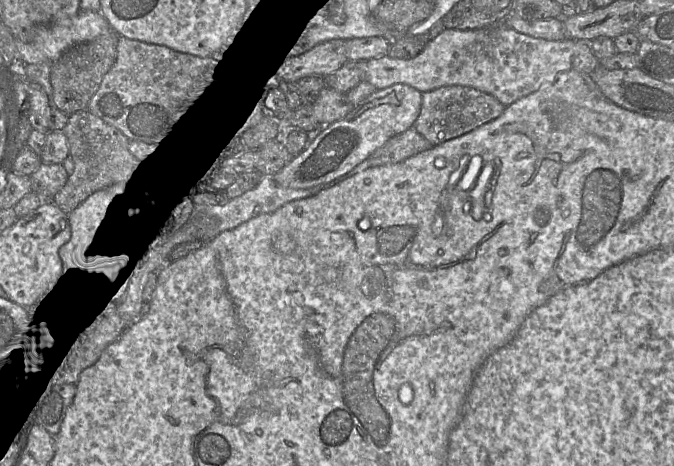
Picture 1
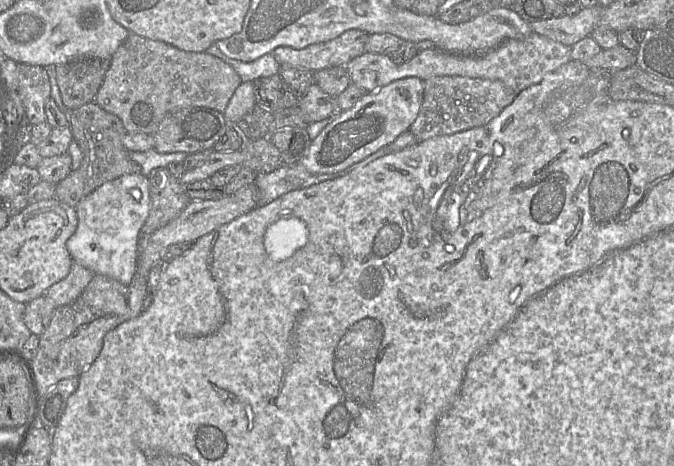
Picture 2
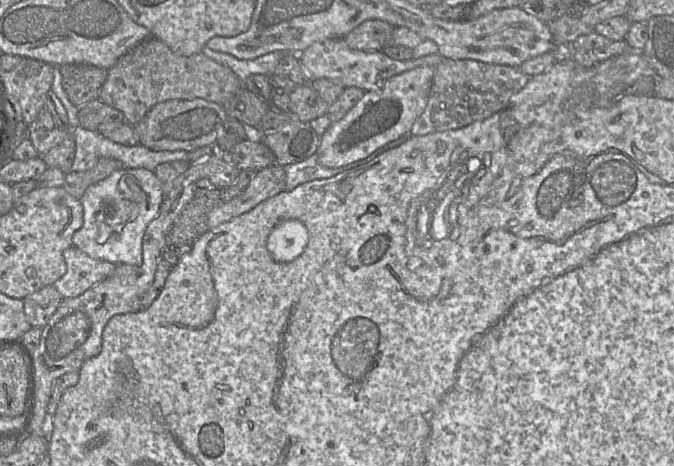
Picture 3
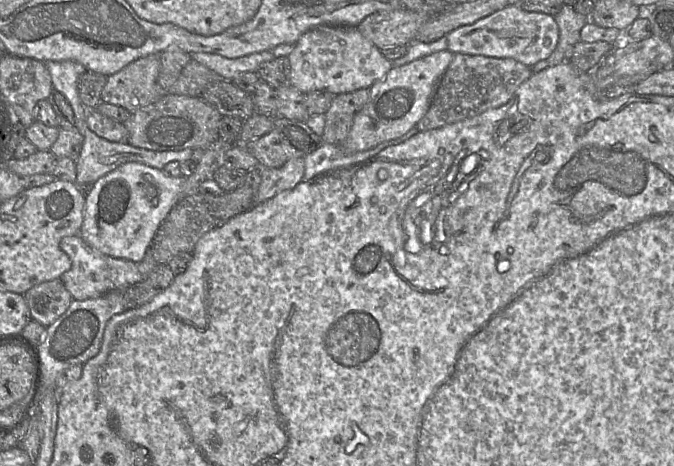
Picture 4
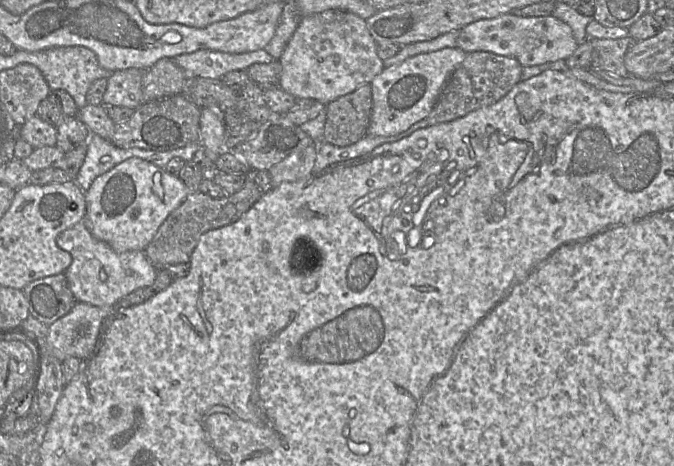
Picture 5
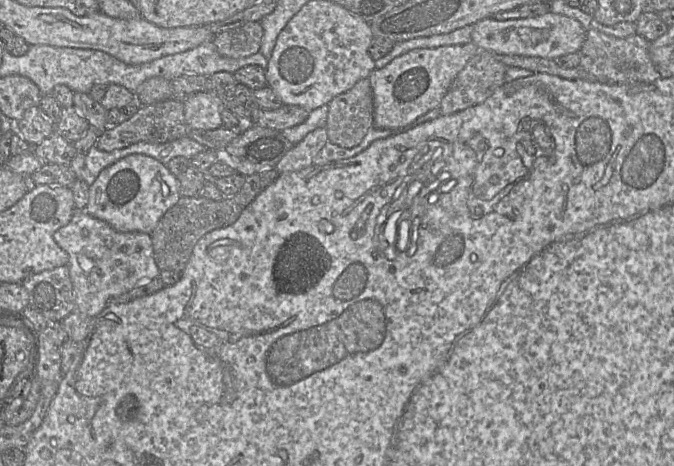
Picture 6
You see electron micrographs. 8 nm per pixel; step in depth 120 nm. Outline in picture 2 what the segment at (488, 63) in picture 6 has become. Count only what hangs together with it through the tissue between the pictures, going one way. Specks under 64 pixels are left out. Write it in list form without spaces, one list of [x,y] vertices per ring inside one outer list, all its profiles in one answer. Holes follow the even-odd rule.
[[[437,76],[424,81],[420,112],[409,130],[417,140],[455,134],[488,124],[510,105],[517,94],[499,80],[464,76]]]

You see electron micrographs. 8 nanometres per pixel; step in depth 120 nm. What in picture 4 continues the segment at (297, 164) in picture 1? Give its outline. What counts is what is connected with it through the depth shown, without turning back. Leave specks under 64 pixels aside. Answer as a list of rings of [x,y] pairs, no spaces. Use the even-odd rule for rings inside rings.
[[[443,50],[392,68],[382,80],[370,87],[369,100],[355,115],[351,130],[341,144],[342,147],[350,152],[366,151],[397,139],[415,127],[428,111],[453,57],[452,52]]]

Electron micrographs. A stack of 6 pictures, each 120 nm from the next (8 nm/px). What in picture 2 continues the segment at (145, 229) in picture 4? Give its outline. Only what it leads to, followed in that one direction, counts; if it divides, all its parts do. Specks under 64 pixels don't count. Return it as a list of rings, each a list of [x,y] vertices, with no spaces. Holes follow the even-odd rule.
[[[127,174],[103,183],[76,205],[76,231],[66,241],[66,248],[74,262],[129,285],[137,272],[141,228],[151,208],[148,177]]]

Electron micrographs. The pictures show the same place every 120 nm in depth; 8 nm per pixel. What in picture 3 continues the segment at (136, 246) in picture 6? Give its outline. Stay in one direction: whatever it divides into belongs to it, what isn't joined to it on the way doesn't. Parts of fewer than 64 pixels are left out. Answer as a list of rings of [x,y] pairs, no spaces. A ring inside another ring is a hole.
[[[74,246],[63,252],[66,273],[54,282],[54,288],[63,299],[74,298],[108,277],[116,265],[100,259],[93,259]]]

